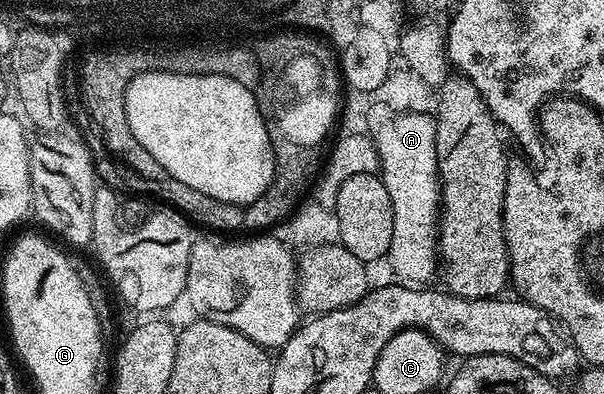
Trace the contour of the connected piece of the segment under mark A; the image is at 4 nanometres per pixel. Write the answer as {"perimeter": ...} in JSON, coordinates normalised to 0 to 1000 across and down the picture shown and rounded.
{"perimeter":[[[626,277],[614,297],[609,335],[624,396],[629,401],[627,444],[636,454],[646,518],[652,528],[652,599],[639,647],[657,708],[675,721],[709,721],[725,695],[725,546],[728,541],[728,439],[722,404],[722,302],[714,287],[672,282],[639,289]]]}

